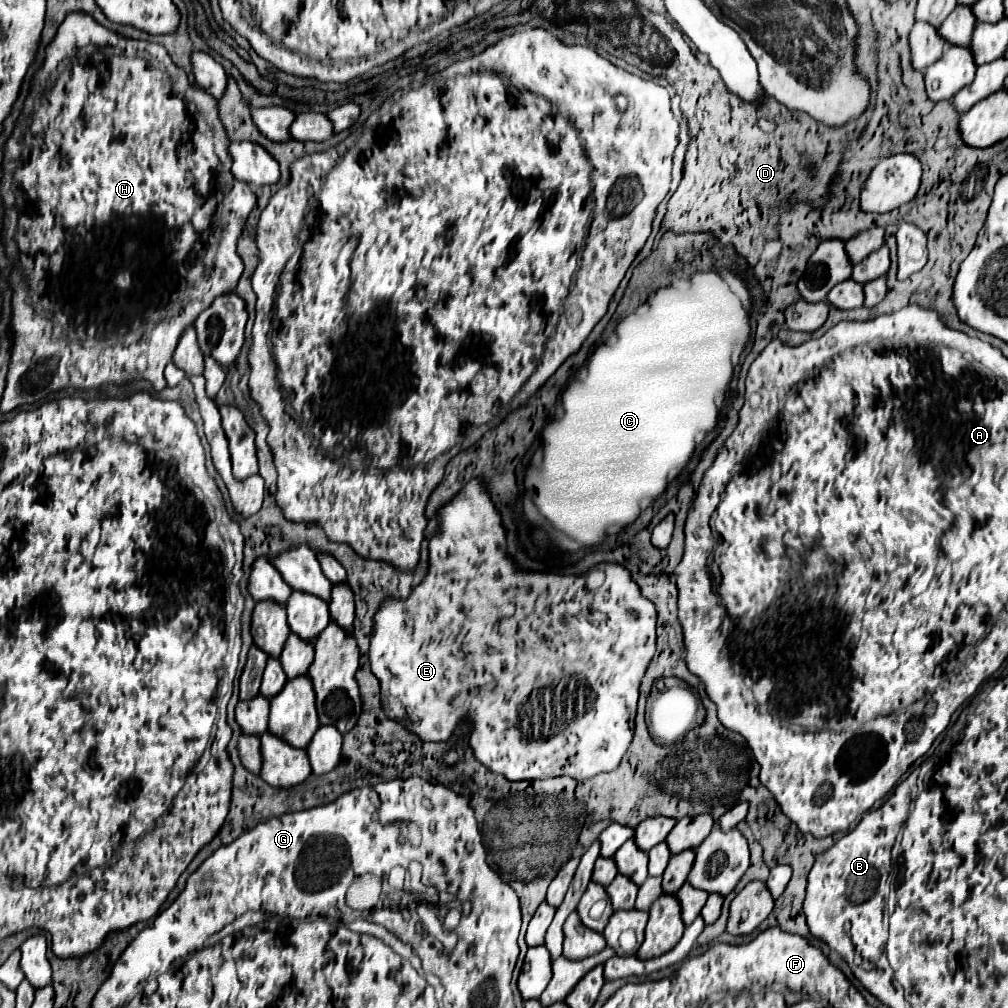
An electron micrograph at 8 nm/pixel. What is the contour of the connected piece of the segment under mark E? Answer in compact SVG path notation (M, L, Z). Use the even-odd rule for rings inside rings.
M481 478L471 480L465 486L465 490L453 498L453 502L449 502L445 508L441 508L439 520L441 520L439 534L433 536L429 542L429 544L433 544L433 552L429 552L429 570L427 570L427 576L423 578L423 582L417 588L413 588L413 592L407 600L401 600L401 598L385 600L381 604L379 612L375 614L375 630L373 630L373 638L371 638L369 658L371 658L371 670L381 682L381 696L385 696L383 698L385 714L391 720L401 722L407 730L417 734L423 742L445 742L451 738L455 726L459 724L459 720L463 716L473 718L475 728L471 732L469 744L471 744L477 760L481 760L489 770L503 774L511 782L555 778L555 776L569 776L575 780L585 780L585 778L593 778L601 772L615 770L633 740L639 682L647 670L647 664L651 662L651 658L655 654L657 614L655 614L653 604L641 596L639 586L631 580L629 572L619 564L607 564L605 582L599 588L599 594L591 594L591 596L587 592L585 576L571 578L571 576L555 576L555 574L519 570L505 556L505 530L501 526L501 516L495 510L493 500L487 494L487 486ZM581 646L583 646L583 656L577 656L577 650L581 650Z

